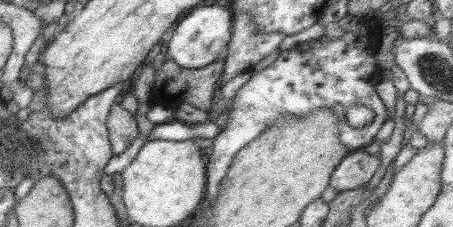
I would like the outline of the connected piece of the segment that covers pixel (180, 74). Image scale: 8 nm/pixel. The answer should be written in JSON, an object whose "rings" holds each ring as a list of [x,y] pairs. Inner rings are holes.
{"rings":[[[222,57],[199,69],[185,69],[178,66],[174,61],[165,58],[159,71],[154,74],[154,84],[150,91],[152,104],[161,103],[171,109],[175,109],[177,105],[185,102],[209,112],[212,107],[213,97],[218,89],[217,85],[223,66],[224,60]]]}

